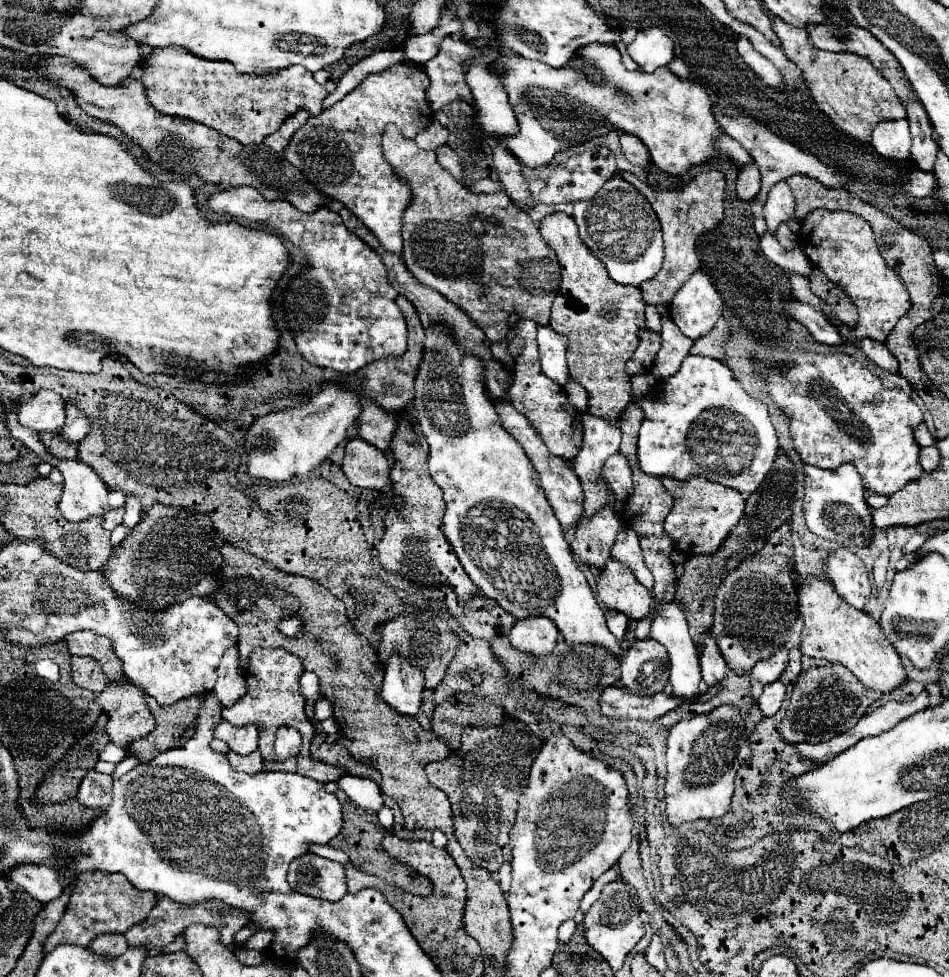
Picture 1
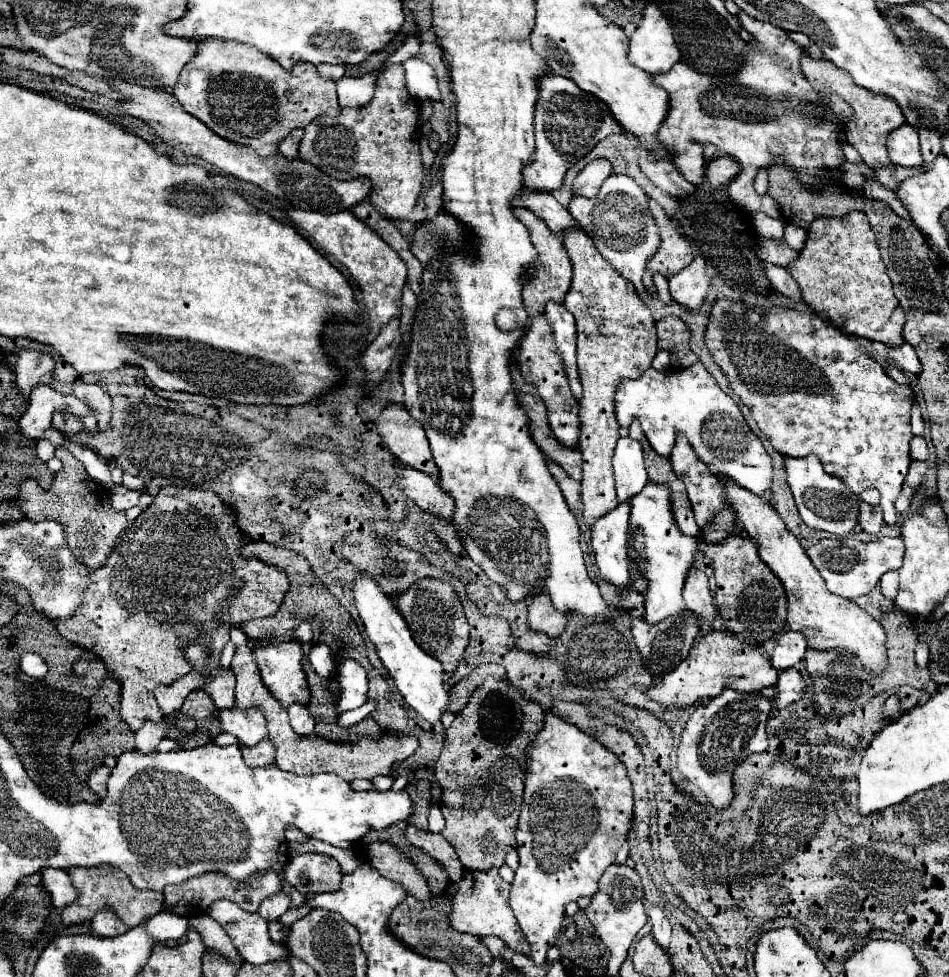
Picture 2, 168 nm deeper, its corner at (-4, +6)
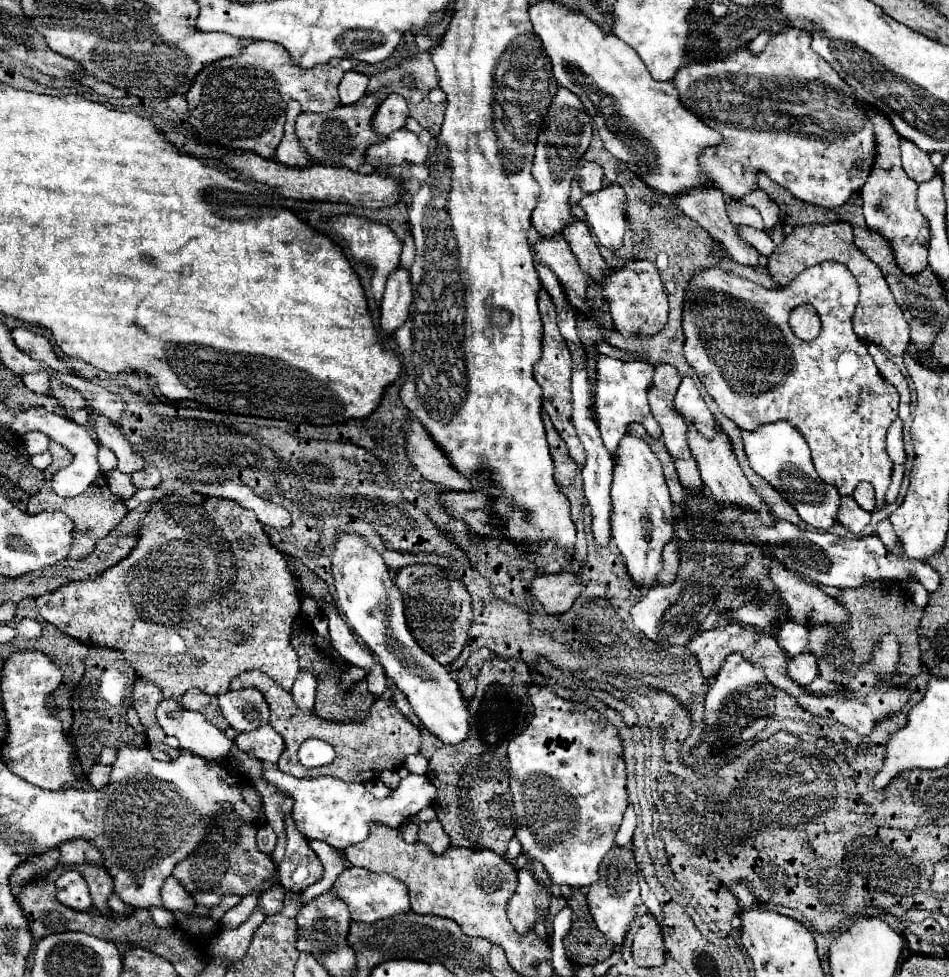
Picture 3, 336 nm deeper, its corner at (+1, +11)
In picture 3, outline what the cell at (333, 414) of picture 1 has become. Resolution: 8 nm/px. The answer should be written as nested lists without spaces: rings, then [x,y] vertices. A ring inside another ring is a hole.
[[[398,266],[394,274],[388,276],[386,292],[382,298],[382,316],[380,324],[382,330],[392,334],[398,326],[402,326],[408,318],[408,308],[412,302],[412,282],[410,282],[410,270],[404,266]]]

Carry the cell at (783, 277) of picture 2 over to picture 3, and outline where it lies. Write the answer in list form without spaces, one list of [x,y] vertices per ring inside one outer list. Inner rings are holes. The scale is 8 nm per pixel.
[[[708,188],[708,190],[692,190],[692,192],[682,194],[682,196],[676,196],[676,198],[672,198],[672,200],[680,206],[680,210],[682,210],[688,218],[692,218],[694,222],[698,222],[698,224],[700,224],[700,226],[702,226],[716,242],[720,242],[736,262],[746,264],[746,266],[758,266],[758,264],[764,264],[762,254],[756,252],[750,244],[746,244],[746,242],[740,238],[736,226],[728,220],[728,216],[726,216],[724,194],[722,194],[720,190],[714,190],[714,188]]]

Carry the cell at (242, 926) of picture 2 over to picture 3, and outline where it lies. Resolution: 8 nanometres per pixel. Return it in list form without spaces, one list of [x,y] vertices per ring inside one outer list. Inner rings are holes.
[[[192,894],[192,898],[196,904],[206,906],[206,908],[214,908],[216,904],[220,904],[220,896],[216,894]]]

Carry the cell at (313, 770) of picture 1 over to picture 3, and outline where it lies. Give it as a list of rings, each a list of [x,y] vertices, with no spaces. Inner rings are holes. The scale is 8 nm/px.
[[[260,670],[242,672],[236,678],[232,678],[232,682],[230,682],[230,690],[246,688],[246,686],[254,686],[264,694],[264,698],[270,706],[270,712],[272,712],[270,724],[274,726],[274,730],[286,742],[286,750],[278,760],[278,768],[282,772],[294,776],[294,778],[334,776],[334,778],[340,778],[344,782],[360,782],[360,780],[368,780],[372,776],[378,776],[384,770],[398,770],[398,766],[404,764],[406,756],[420,752],[420,732],[422,732],[422,728],[412,724],[396,708],[396,704],[392,700],[378,698],[372,704],[368,718],[362,720],[362,722],[332,722],[332,720],[324,720],[324,718],[316,716],[316,712],[312,712],[312,710],[300,710],[292,702],[292,694],[282,690],[272,678],[268,678]],[[308,738],[318,738],[318,740],[328,742],[336,750],[334,762],[324,766],[324,768],[316,768],[316,770],[304,768],[298,760],[298,748]]]

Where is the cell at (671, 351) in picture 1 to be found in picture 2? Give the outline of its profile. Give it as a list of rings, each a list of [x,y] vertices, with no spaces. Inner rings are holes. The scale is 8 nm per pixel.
[[[659,349],[657,351],[657,355],[655,355],[655,359],[653,359],[653,369],[659,369],[659,371],[667,371],[669,367],[671,367],[671,351],[667,351],[667,349]]]

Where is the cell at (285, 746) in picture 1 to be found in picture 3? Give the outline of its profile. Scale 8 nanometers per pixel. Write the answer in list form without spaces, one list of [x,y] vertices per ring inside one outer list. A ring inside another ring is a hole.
[[[300,670],[298,678],[292,686],[292,696],[298,708],[302,710],[312,710],[314,708],[314,692],[316,692],[316,676],[308,670]]]

